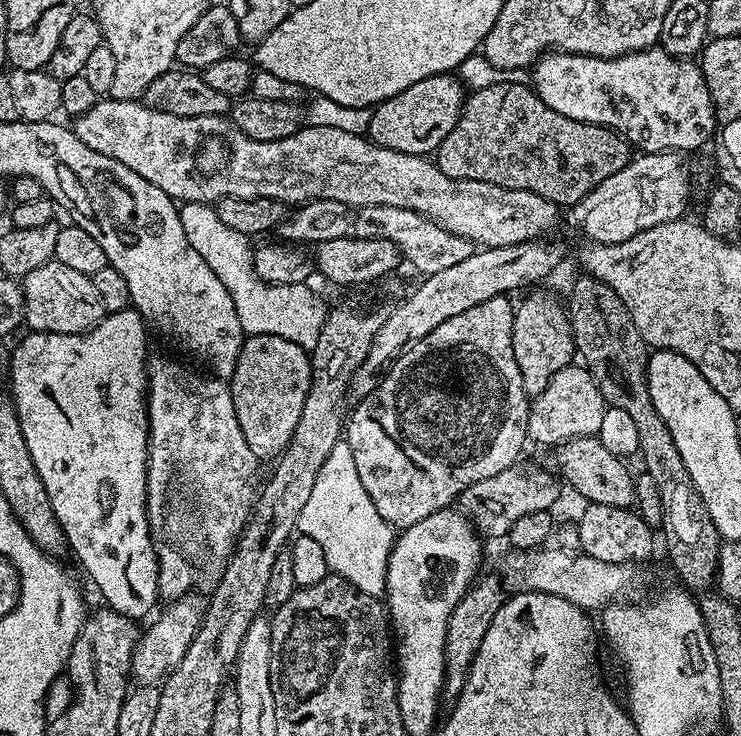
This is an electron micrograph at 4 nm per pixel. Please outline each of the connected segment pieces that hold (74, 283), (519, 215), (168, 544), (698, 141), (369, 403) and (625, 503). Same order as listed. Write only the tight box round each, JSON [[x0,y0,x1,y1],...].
[[23,258,106,335],[74,98,558,248],[146,355,258,602],[531,46,717,154],[346,295,530,530],[555,435,636,508]]

